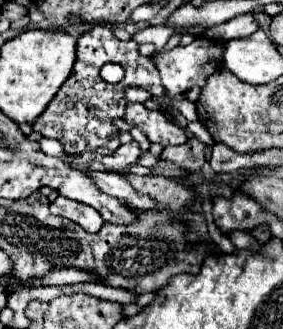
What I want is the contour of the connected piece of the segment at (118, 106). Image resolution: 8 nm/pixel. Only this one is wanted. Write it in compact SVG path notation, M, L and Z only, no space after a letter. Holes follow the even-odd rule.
M94 26L92 30L84 32L78 38L76 48L76 64L72 70L72 76L62 84L62 88L56 92L56 96L50 100L46 110L34 120L32 128L40 132L44 138L54 138L64 146L66 154L80 154L86 148L108 148L116 150L120 146L120 130L116 128L114 120L124 120L126 110L126 98L124 90L130 86L138 86L148 90L152 96L162 96L164 90L160 88L160 76L156 72L154 62L148 56L142 56L138 52L138 44L134 40L122 42L114 36L114 32L108 26ZM106 62L120 62L126 70L126 76L118 84L108 84L100 78L100 68Z

